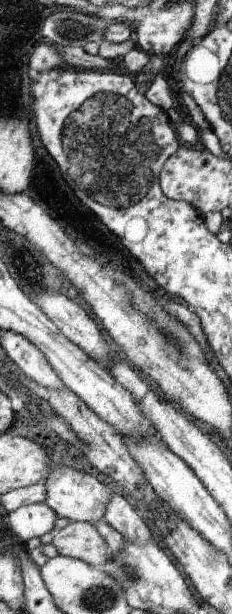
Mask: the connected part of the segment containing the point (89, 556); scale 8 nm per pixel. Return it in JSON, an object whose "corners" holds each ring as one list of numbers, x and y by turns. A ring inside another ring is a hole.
{"corners":[[71,522,59,531,53,531,52,544,59,554,102,567,111,551,105,538,89,522]]}

